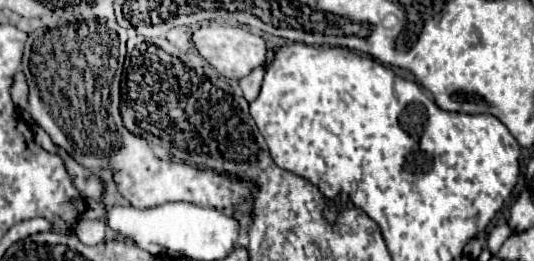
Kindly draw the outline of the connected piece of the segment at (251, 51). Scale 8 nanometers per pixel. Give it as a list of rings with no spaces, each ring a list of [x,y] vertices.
[[[210,25],[194,31],[192,43],[196,51],[224,77],[228,79],[242,79],[252,69],[260,67],[266,59],[266,43],[262,37],[252,35],[250,31],[244,31],[240,27],[228,27],[228,25]]]

